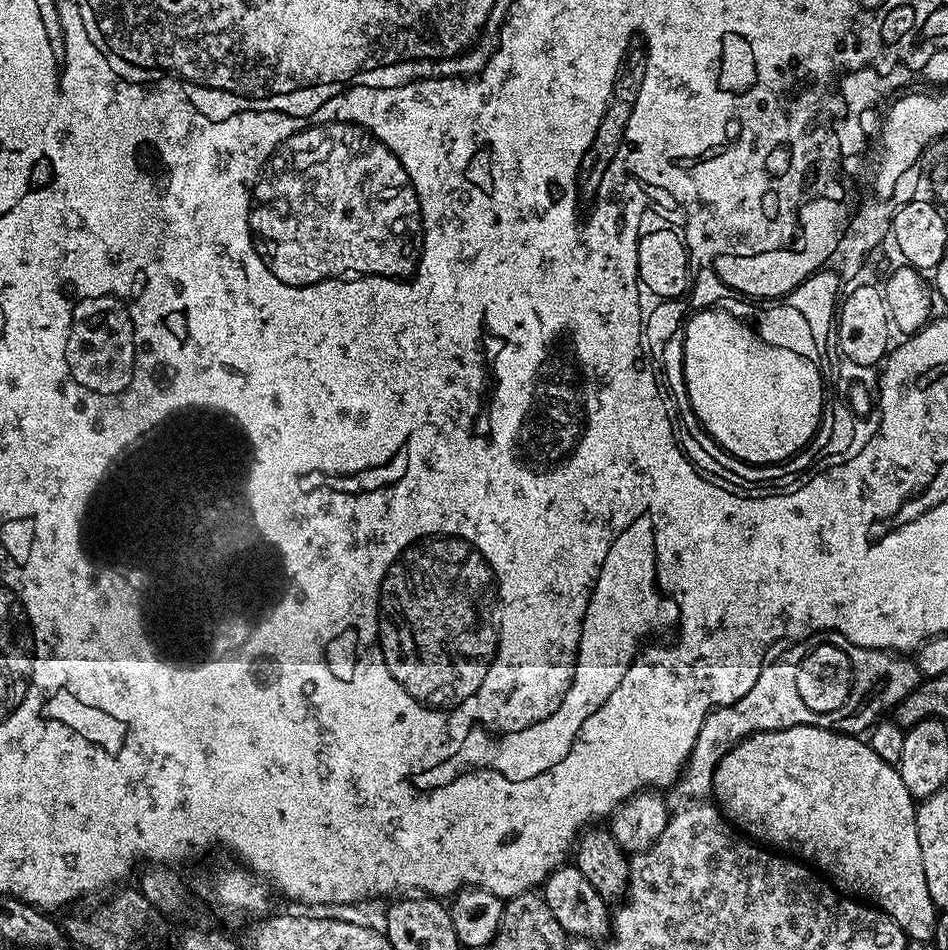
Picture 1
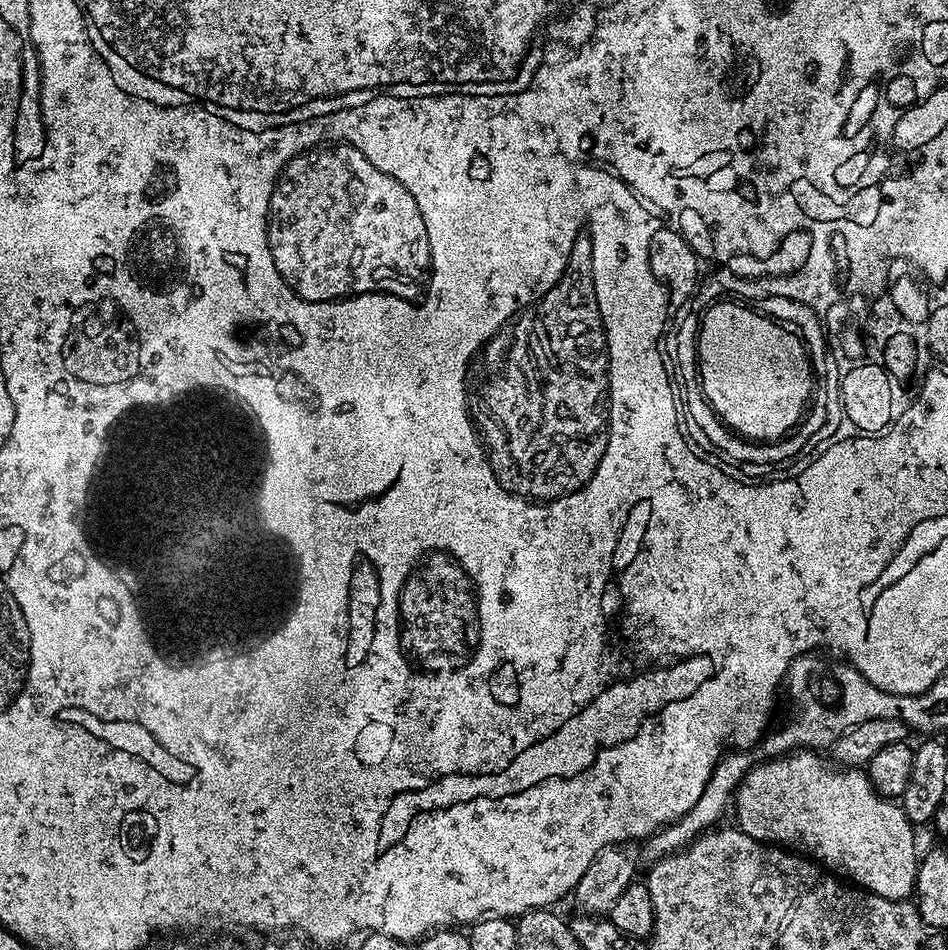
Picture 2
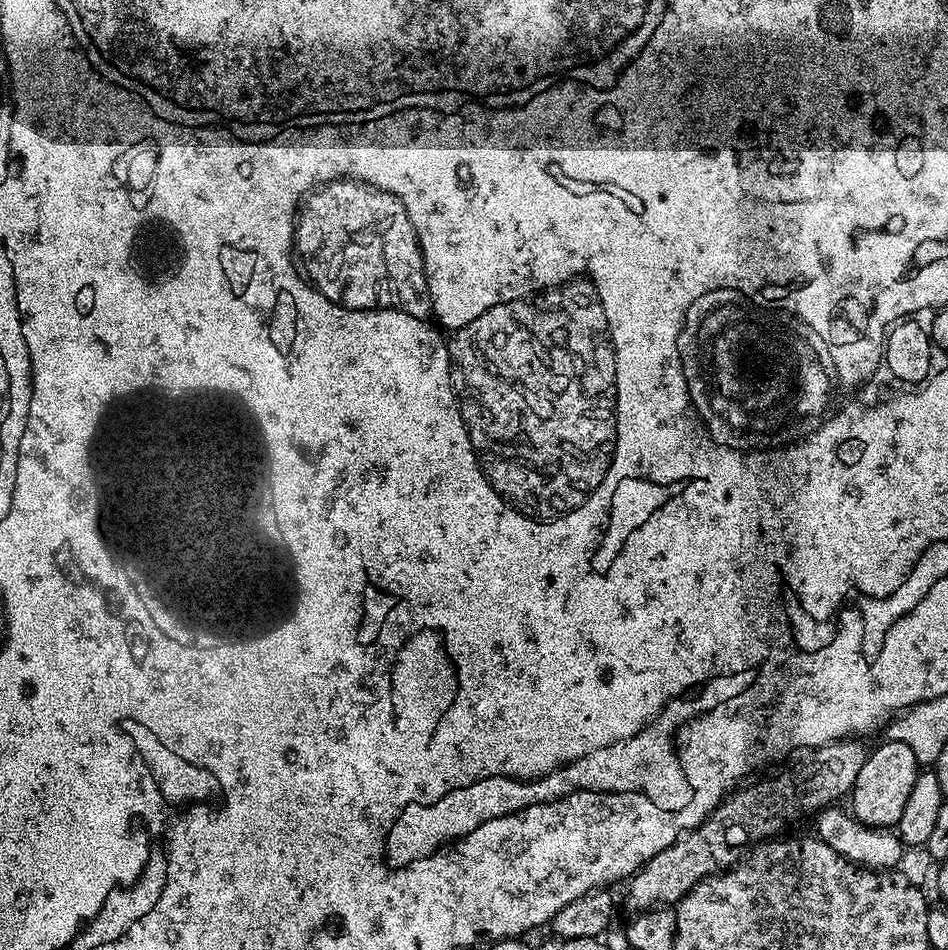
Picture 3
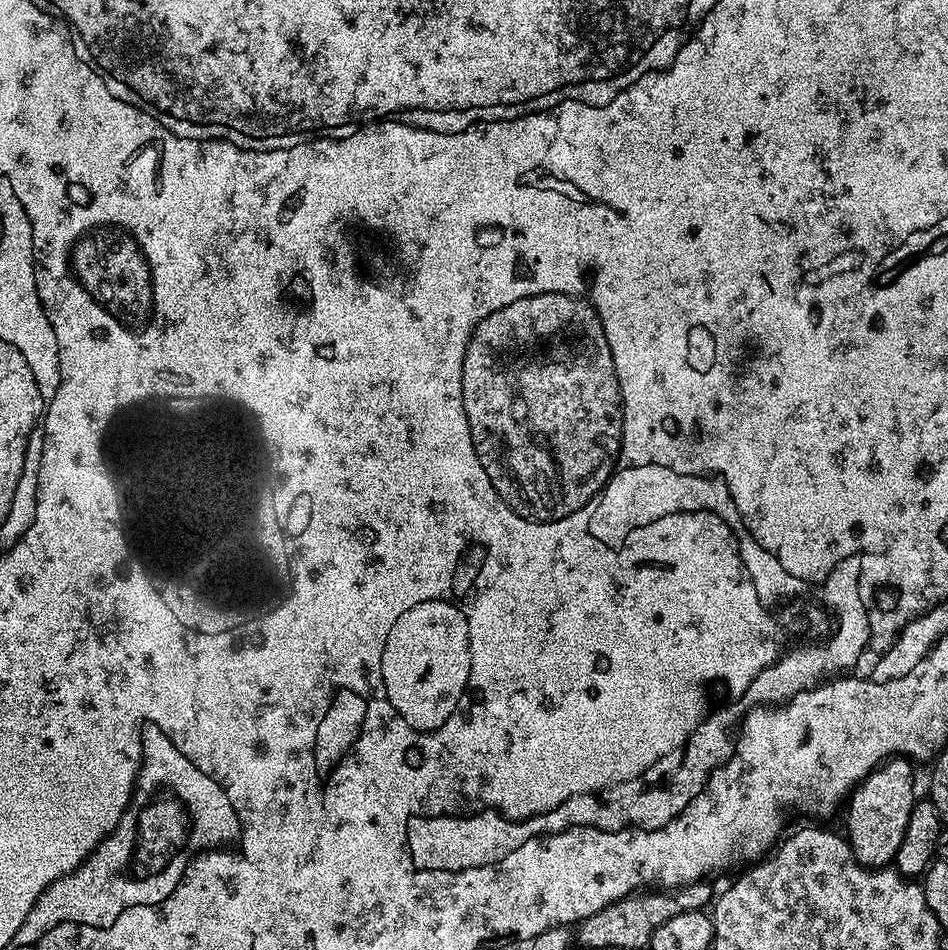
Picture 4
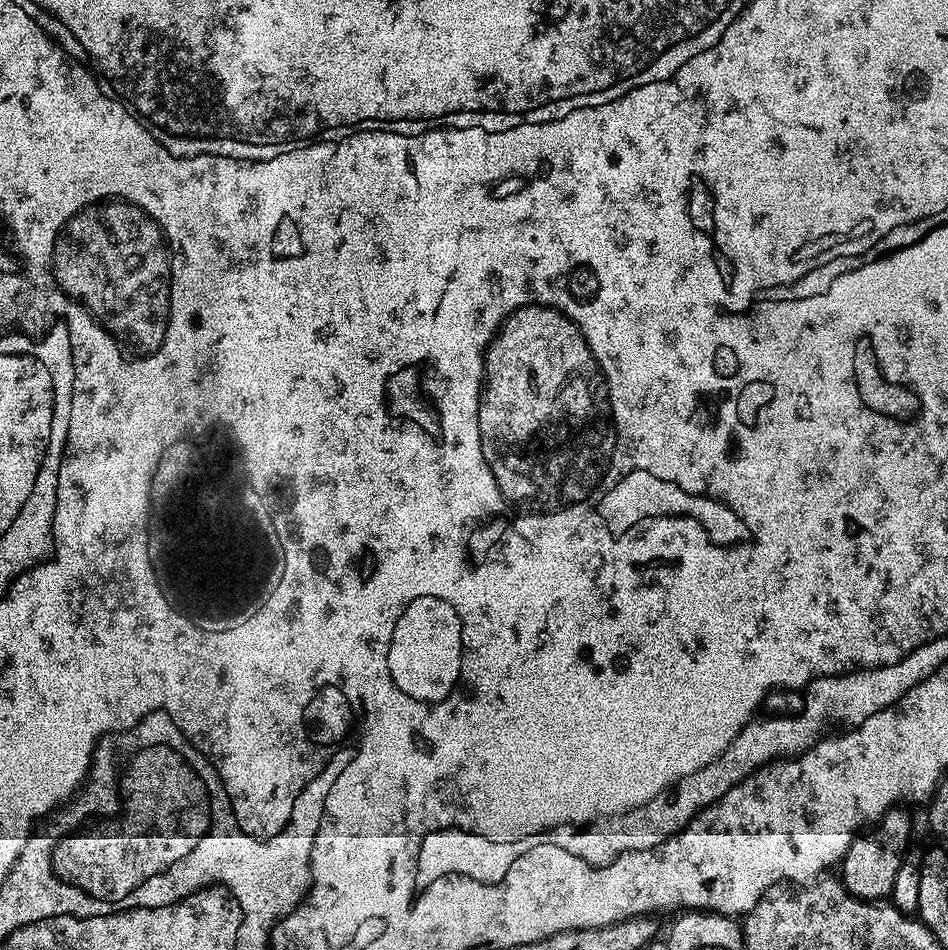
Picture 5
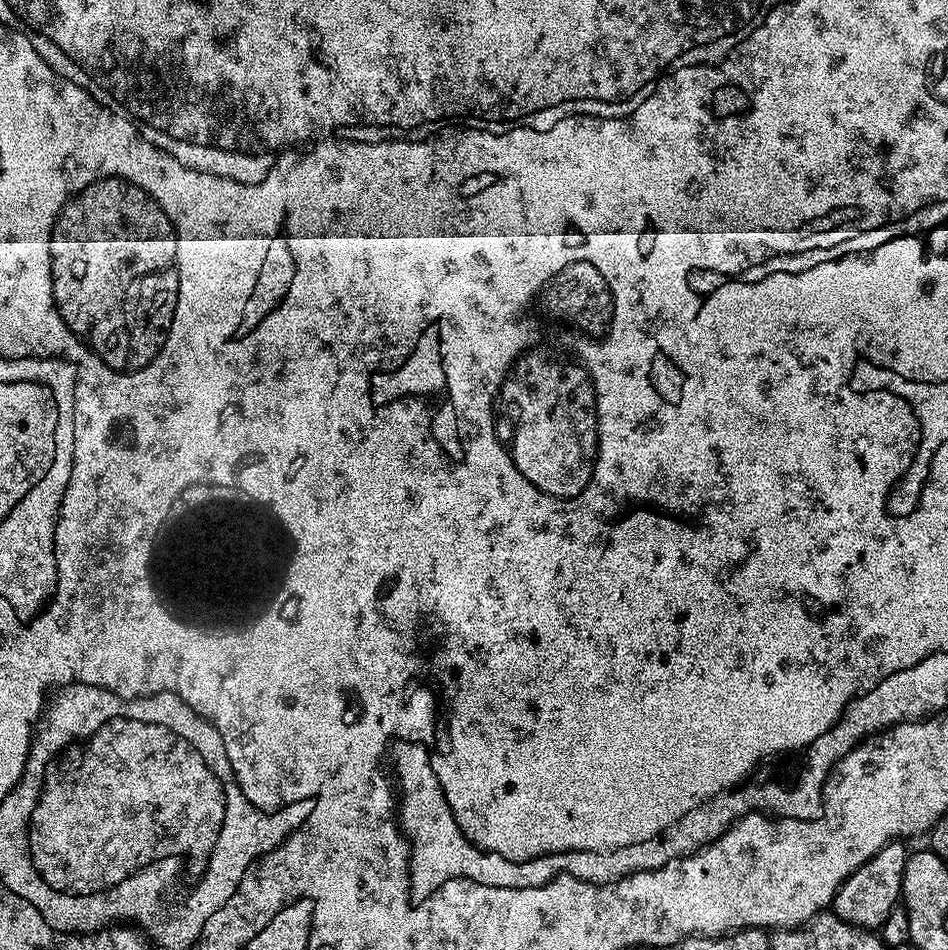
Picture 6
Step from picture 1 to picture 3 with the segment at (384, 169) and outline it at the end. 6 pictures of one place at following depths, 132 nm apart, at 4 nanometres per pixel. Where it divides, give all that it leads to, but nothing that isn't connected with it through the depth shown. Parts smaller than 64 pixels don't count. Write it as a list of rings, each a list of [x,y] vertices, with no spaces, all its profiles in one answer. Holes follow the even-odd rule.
[[[347,178],[331,180],[329,184],[321,184],[303,197],[294,225],[294,252],[302,265],[302,272],[307,283],[315,291],[324,295],[327,300],[334,302],[338,306],[349,308],[350,310],[362,310],[363,312],[367,308],[391,308],[394,312],[406,312],[409,316],[419,320],[428,319],[432,311],[432,299],[428,293],[428,281],[424,278],[424,255],[420,249],[414,226],[406,214],[406,206],[402,206],[402,202],[397,196],[381,188],[375,188],[373,184],[366,184],[363,180],[350,180]]]

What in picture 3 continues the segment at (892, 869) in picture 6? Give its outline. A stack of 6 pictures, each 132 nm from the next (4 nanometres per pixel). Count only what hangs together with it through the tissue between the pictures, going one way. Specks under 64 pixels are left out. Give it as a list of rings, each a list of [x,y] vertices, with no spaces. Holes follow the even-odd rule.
[[[885,739],[883,743],[876,749],[873,747],[866,762],[862,762],[862,770],[850,793],[850,811],[858,822],[866,826],[892,830],[902,818],[902,809],[910,799],[914,778],[921,772],[922,765],[914,758],[914,750],[910,750],[906,742]]]

